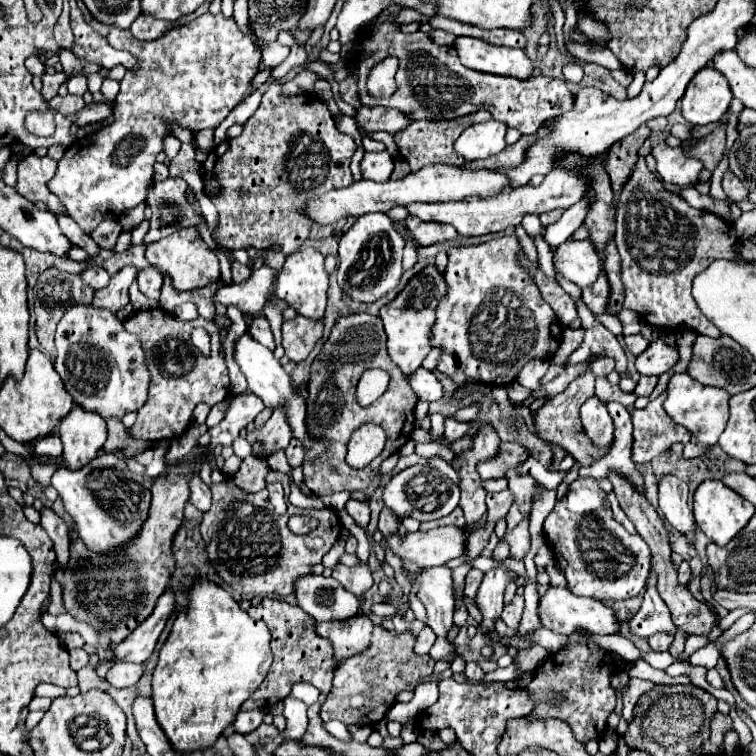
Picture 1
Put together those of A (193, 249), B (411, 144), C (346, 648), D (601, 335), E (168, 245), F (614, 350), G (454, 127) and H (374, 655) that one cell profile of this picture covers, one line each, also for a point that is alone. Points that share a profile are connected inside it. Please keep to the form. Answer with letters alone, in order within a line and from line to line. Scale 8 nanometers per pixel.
A E
B G
C
D F
H

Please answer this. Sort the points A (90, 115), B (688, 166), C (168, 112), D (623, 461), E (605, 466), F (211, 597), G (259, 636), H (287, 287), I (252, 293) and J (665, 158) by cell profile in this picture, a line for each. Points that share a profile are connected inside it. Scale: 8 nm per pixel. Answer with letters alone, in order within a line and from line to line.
A
B J
C
D E
F G
H
I

